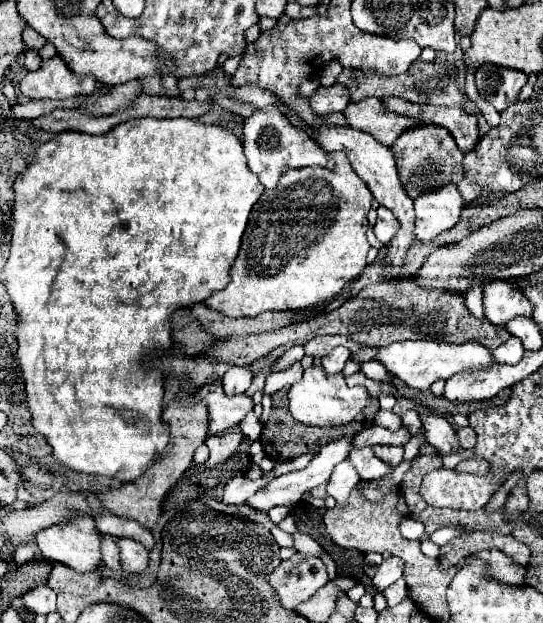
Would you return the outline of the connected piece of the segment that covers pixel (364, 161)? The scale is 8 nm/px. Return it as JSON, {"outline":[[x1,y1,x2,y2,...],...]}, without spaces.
{"outline":[[320,124,318,130,314,130,312,140,316,140,316,144,326,150,326,152,334,152,334,150,342,150,350,164,354,166,356,174,368,184,370,192,374,194,374,198,378,200,380,206,388,208,396,220,400,222,400,230,396,232,396,236,386,244,388,246,388,254,384,258,384,266,388,266,388,270,384,270,384,276,390,276,392,280,402,280,402,272,400,268,404,266,404,256,408,252,408,248,416,242,414,236,414,206,412,206,412,198,408,198,408,194,404,194,404,188,400,186,400,178,396,174,396,164,392,158,392,152,388,146,376,142,370,134,364,134,360,130,352,130,350,126,330,126,330,124]]}

